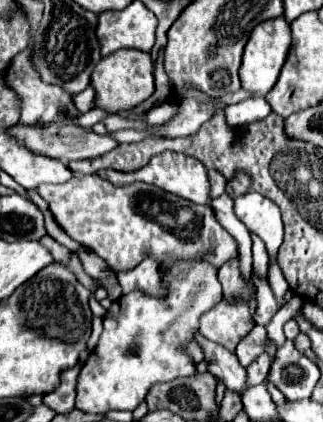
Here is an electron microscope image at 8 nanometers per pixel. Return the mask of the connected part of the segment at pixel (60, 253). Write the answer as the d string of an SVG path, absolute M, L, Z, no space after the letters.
M48 234L42 236L40 242L50 250L50 254L54 256L54 262L58 262L58 264L62 264L62 266L68 264L68 248L64 248L64 246L58 244L56 240L52 240Z

